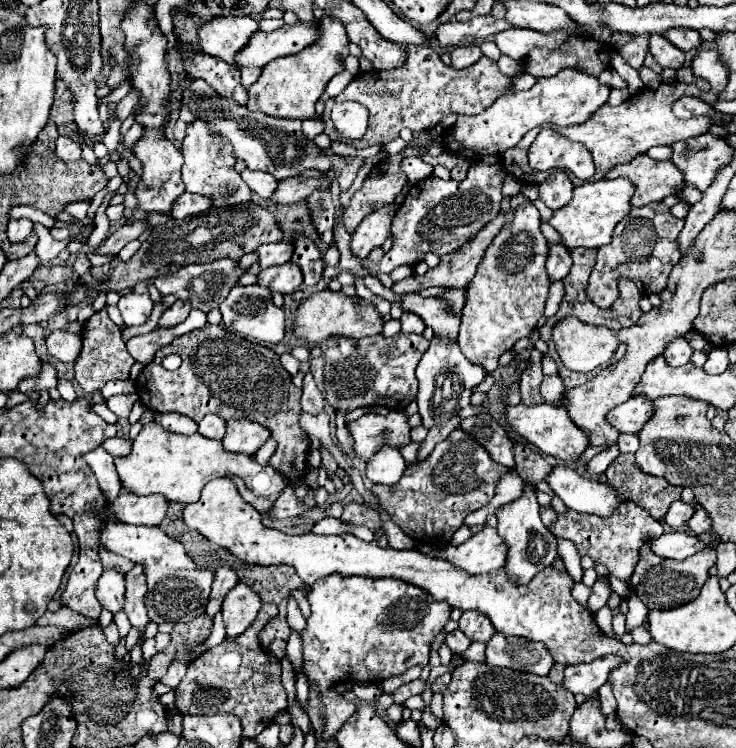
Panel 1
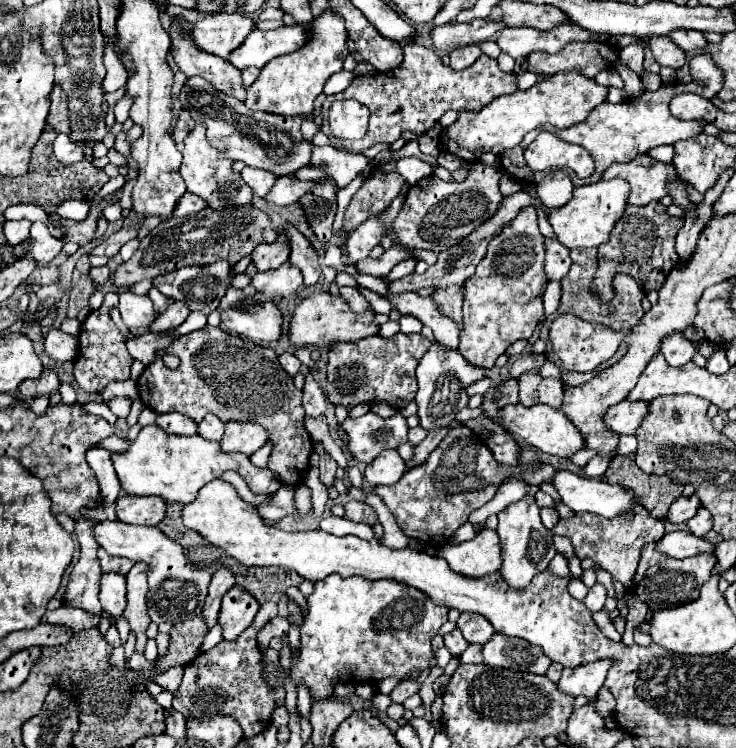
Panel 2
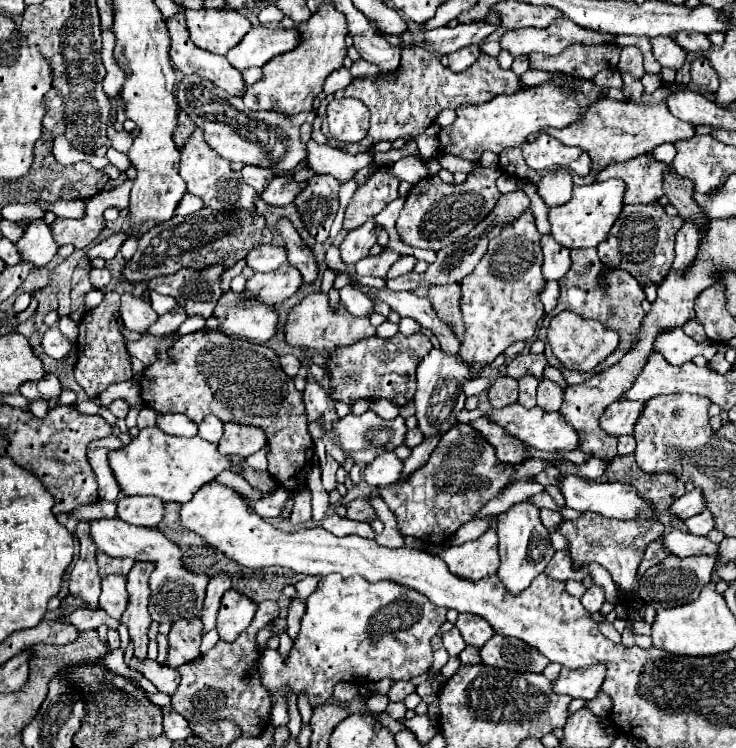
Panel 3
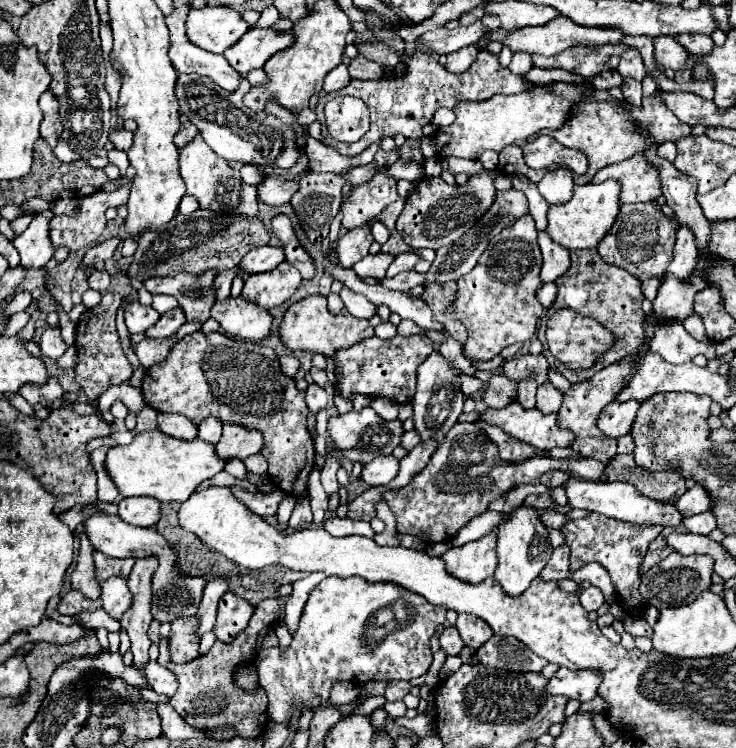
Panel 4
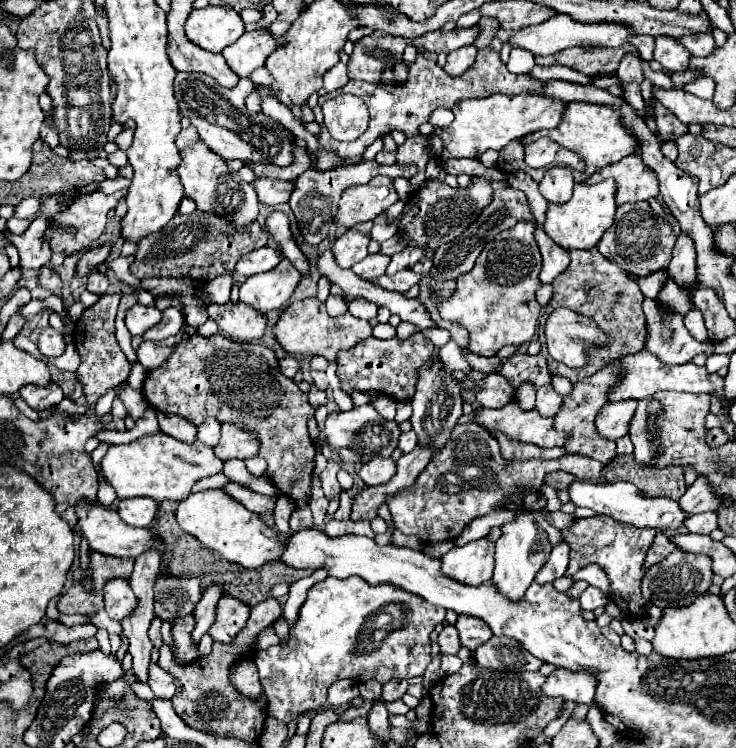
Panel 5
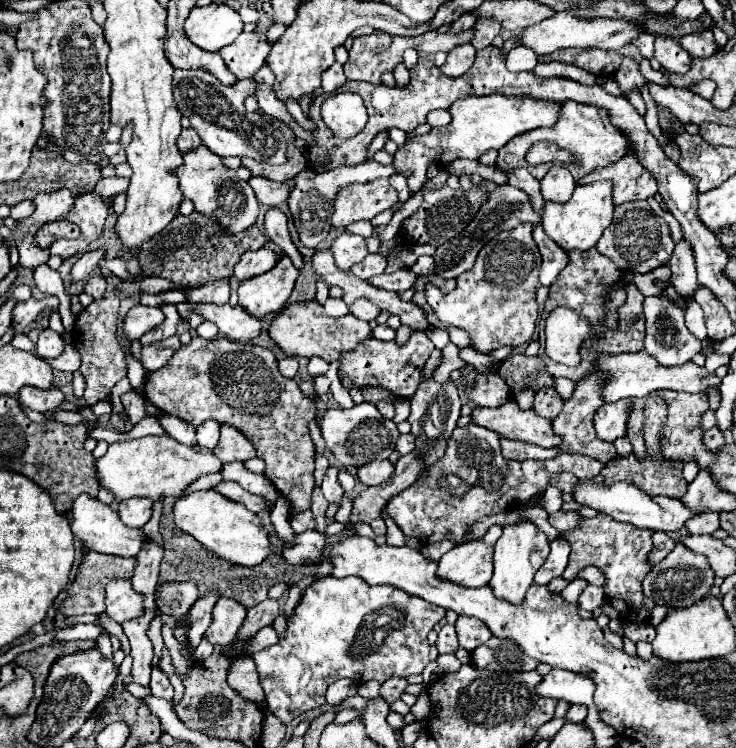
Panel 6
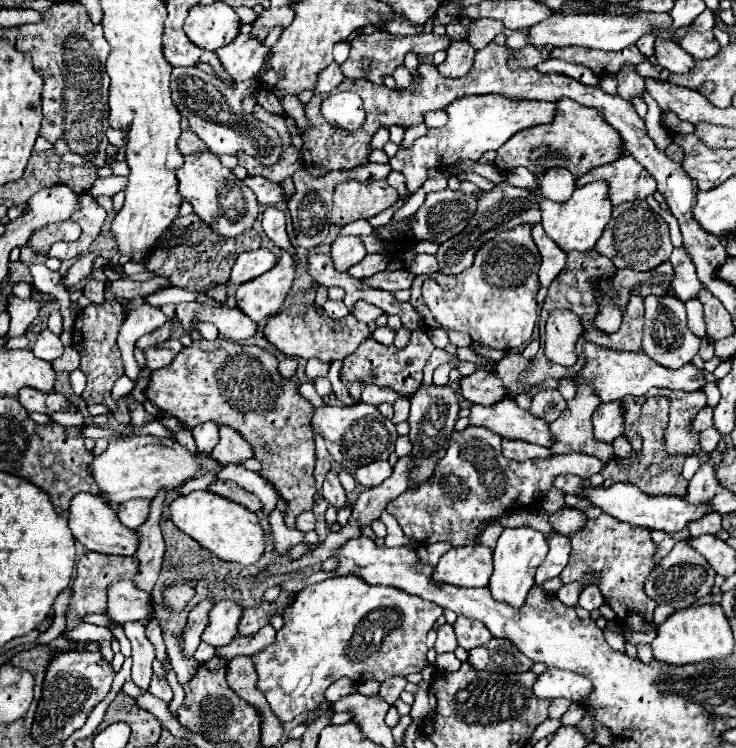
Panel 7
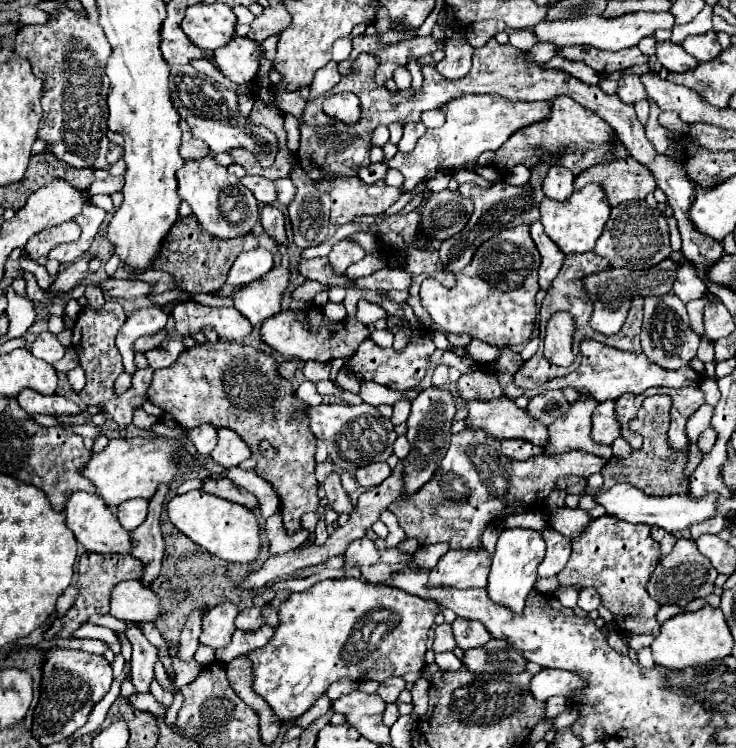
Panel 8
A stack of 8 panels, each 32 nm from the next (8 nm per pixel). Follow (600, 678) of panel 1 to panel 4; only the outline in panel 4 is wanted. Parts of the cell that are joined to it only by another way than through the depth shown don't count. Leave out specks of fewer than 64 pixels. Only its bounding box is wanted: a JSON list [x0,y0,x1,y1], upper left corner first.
[548,668,600,702]

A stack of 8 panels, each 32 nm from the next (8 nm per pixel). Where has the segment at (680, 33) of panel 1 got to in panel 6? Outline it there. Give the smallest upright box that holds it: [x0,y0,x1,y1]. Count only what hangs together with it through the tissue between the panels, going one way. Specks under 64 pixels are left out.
[680,30,718,58]

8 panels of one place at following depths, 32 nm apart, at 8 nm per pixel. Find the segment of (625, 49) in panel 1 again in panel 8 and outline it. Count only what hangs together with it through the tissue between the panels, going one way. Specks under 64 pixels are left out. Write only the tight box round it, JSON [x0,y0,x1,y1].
[616,76,646,104]

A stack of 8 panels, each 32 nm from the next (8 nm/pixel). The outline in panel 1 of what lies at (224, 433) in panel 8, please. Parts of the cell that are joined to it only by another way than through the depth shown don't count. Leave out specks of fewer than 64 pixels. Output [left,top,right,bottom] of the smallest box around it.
[222,420,270,454]

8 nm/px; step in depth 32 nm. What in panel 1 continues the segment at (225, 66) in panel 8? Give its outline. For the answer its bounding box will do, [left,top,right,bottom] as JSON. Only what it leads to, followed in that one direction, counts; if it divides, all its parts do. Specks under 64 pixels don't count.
[234,22,318,68]

